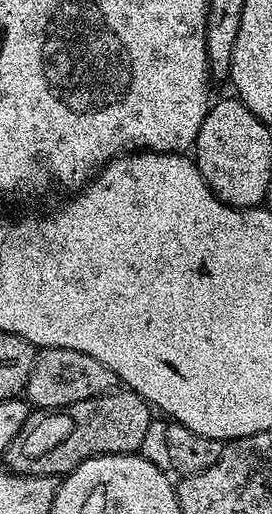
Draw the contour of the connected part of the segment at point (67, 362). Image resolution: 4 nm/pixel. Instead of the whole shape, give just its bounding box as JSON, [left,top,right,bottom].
[24,347,116,410]

